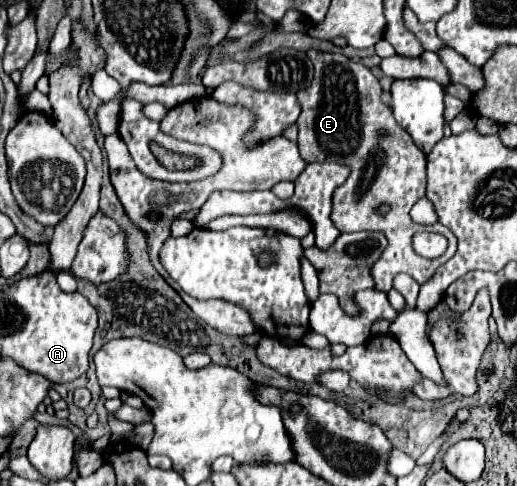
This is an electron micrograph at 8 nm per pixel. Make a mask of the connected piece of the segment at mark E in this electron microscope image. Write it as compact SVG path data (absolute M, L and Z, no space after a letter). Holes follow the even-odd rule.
M308 50L308 56L314 64L314 80L308 88L297 92L298 100L302 104L302 114L298 118L298 150L304 162L340 162L348 164L352 168L352 176L334 190L332 196L332 222L340 232L380 231L388 239L388 248L384 256L372 266L372 278L376 280L376 288L380 292L388 292L392 288L392 280L396 274L404 272L410 274L418 284L424 284L432 278L438 266L442 266L446 260L450 260L456 252L456 236L446 226L428 226L428 232L436 232L448 238L448 250L436 258L428 260L414 252L412 248L412 236L420 230L426 230L426 226L416 224L410 218L410 208L418 198L426 192L426 156L412 144L412 138L392 116L392 108L382 102L382 88L378 78L360 62L354 62L342 54L328 54L328 52L316 52ZM380 132L386 132L386 138L380 138ZM378 204L390 204L390 212L386 216L380 216L374 212Z

